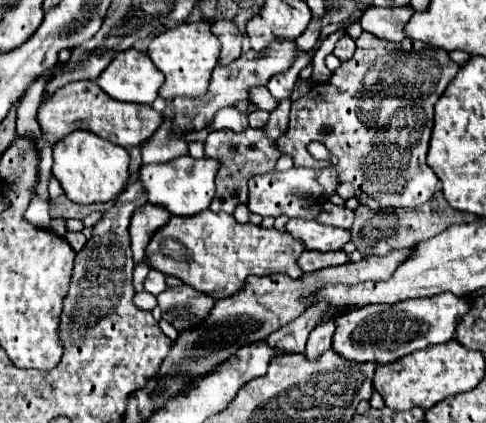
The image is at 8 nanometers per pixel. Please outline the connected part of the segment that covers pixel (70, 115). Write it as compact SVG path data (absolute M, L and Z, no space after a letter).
M75 81L67 87L61 87L49 97L37 111L37 121L41 125L41 131L49 143L57 143L67 133L75 129L87 129L115 145L121 145L125 149L131 149L139 145L141 141L149 139L159 125L163 123L163 113L155 111L151 105L139 105L139 103L121 103L115 99L109 99L101 87L93 81Z

